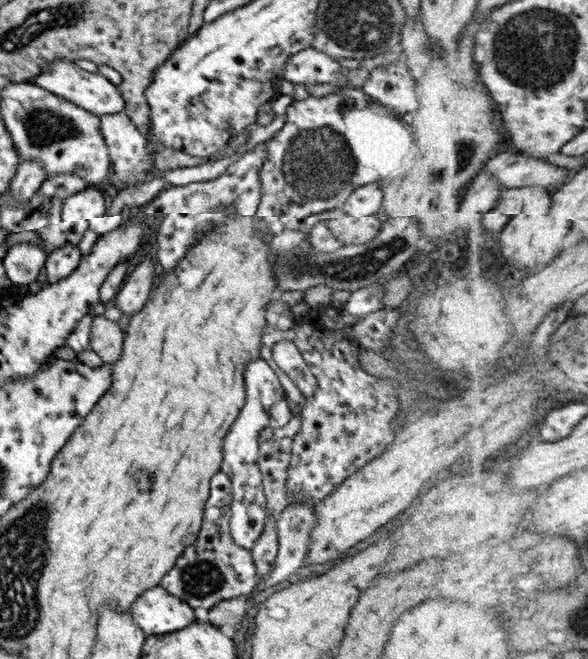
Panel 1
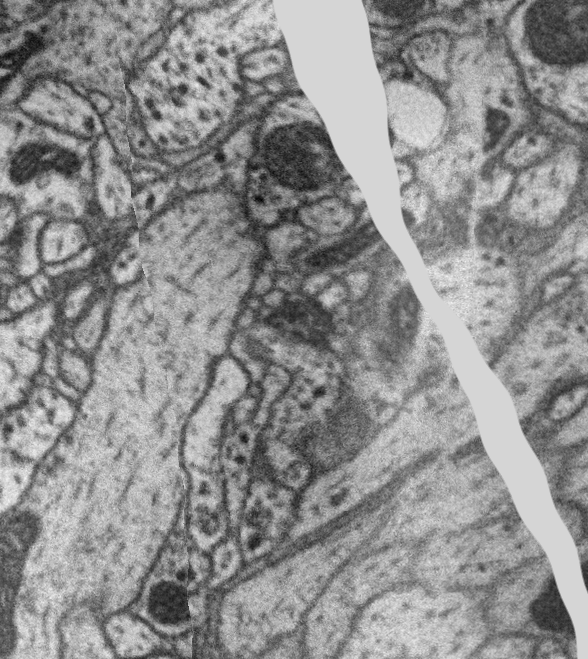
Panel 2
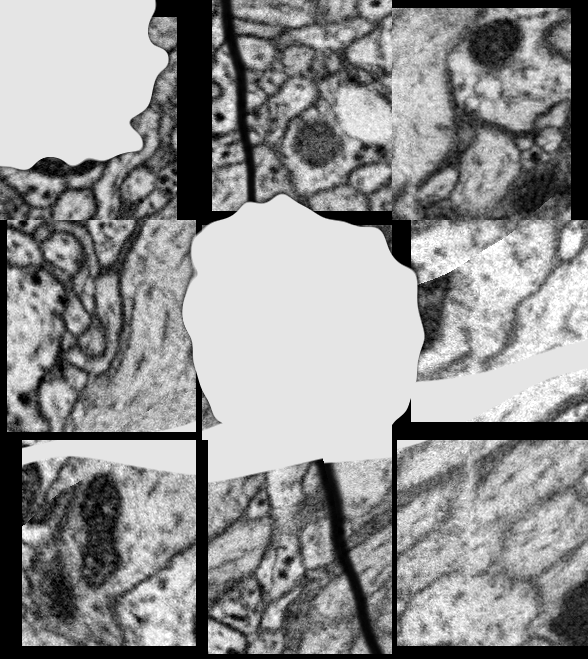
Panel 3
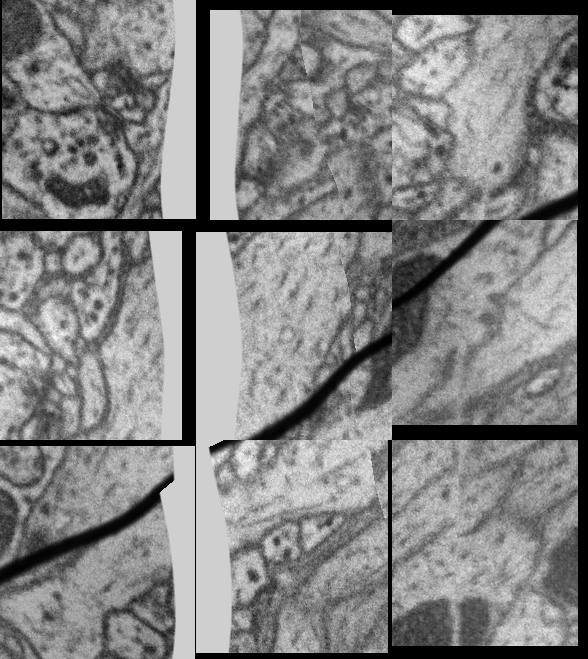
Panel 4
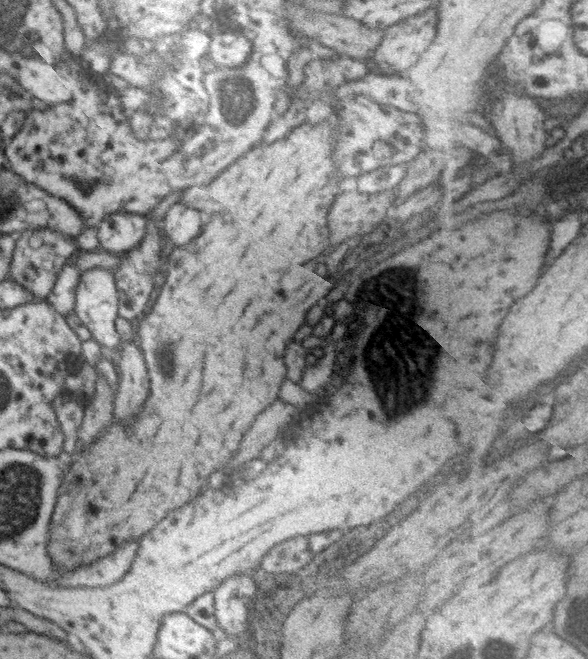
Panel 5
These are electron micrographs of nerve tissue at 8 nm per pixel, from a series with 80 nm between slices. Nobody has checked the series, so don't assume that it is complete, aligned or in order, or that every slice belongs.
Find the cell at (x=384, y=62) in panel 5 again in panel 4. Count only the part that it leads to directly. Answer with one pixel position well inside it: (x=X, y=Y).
(x=440, y=65)

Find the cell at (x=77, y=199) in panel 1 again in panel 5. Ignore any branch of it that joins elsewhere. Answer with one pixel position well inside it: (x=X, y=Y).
(x=121, y=232)

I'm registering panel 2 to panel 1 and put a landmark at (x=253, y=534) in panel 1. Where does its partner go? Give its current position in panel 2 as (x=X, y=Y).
(x=213, y=526)

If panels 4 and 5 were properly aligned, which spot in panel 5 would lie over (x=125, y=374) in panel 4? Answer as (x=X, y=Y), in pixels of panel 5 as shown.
(x=164, y=346)

